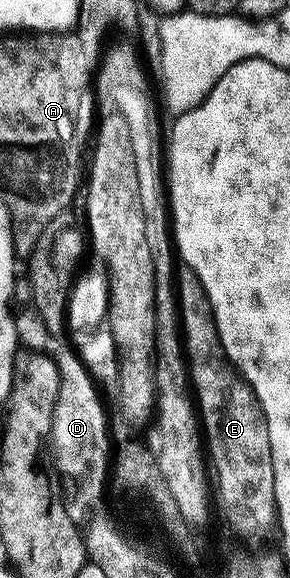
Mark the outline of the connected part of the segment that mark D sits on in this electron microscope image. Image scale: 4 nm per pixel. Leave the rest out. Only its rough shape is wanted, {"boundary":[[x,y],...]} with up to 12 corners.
{"boundary":[[41,324],[30,349],[57,364],[49,442],[72,487],[103,486],[109,419],[84,360]]}

